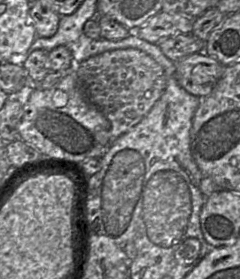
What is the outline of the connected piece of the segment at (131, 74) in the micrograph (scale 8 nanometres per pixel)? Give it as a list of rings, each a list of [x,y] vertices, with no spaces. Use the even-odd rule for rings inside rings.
[[[133,48],[92,56],[76,65],[76,73],[86,99],[110,122],[111,144],[148,114],[166,84],[162,67],[146,53]]]

